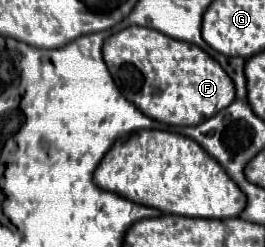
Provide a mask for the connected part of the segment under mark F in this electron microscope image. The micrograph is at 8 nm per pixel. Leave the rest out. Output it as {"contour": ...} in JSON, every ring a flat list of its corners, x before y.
{"contour":[[126,27,104,41,104,61,122,95,166,125,198,125,234,101,234,83,206,51,148,27]]}

